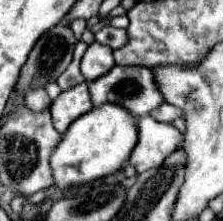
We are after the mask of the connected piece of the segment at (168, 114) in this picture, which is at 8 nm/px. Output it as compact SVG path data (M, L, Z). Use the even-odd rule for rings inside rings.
M163 103L163 105L161 105L161 107L157 107L155 111L151 111L151 117L159 119L159 121L167 121L167 123L173 123L175 119L183 117L183 111L179 111L179 109L171 107L169 103Z

